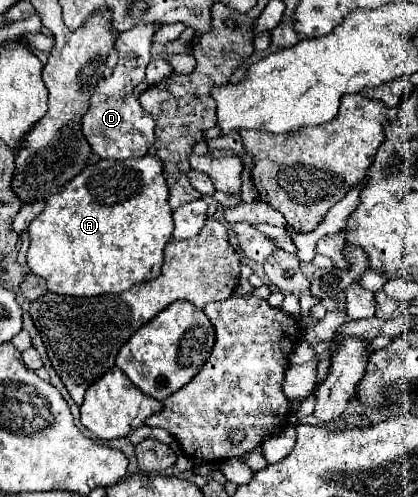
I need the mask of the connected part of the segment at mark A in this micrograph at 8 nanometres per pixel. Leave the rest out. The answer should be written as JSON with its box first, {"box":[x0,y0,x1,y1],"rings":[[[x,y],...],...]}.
{"box":[29,154,173,296],"rings":[[[147,154],[127,160],[93,160],[61,192],[51,194],[45,210],[29,224],[29,270],[45,278],[51,292],[63,296],[121,294],[137,282],[157,278],[163,266],[163,248],[173,232],[167,198],[169,186],[163,178],[163,164],[157,156]]]}

